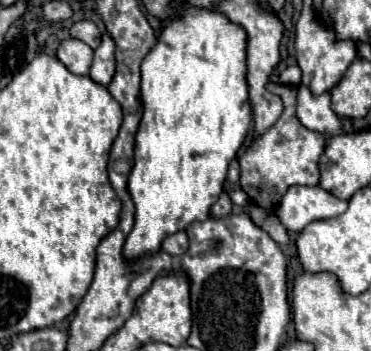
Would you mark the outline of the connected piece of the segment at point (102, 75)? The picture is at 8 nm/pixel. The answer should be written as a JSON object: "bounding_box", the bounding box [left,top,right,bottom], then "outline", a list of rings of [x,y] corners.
{"bounding_box":[90,32,114,86],"outline":[[[104,32],[102,44],[94,50],[94,62],[90,66],[90,78],[102,86],[108,86],[114,76],[114,42],[108,32]]]}

